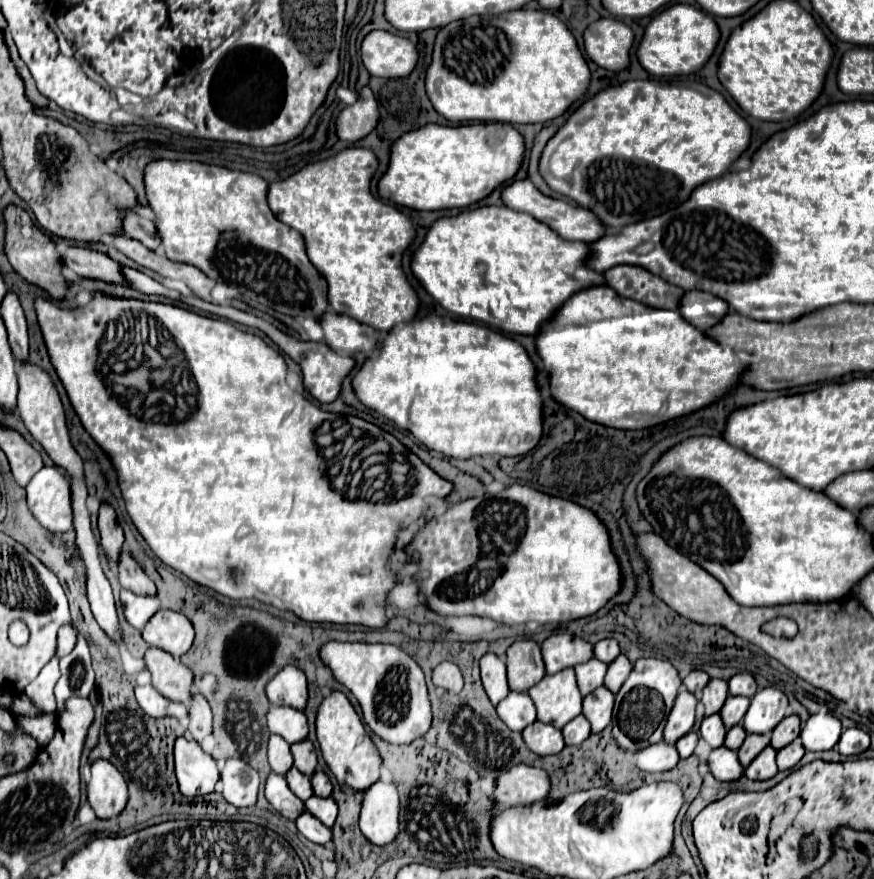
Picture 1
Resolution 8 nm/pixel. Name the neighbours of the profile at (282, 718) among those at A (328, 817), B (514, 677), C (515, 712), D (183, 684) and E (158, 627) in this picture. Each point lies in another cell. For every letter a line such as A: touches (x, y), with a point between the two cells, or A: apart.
A: apart
B: apart
C: apart
D: apart
E: apart

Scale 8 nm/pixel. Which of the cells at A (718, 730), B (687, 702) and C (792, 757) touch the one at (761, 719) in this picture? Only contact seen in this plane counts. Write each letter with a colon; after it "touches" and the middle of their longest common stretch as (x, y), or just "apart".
A: apart
B: apart
C: apart

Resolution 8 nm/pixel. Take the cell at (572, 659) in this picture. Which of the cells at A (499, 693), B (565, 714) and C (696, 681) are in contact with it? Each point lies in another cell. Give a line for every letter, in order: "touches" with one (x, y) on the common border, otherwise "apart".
A: apart
B: touches (559, 670)
C: apart

